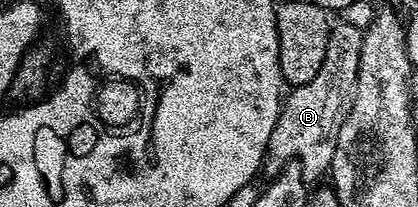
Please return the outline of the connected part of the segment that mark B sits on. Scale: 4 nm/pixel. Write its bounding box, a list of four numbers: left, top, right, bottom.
[266,20,363,184]

